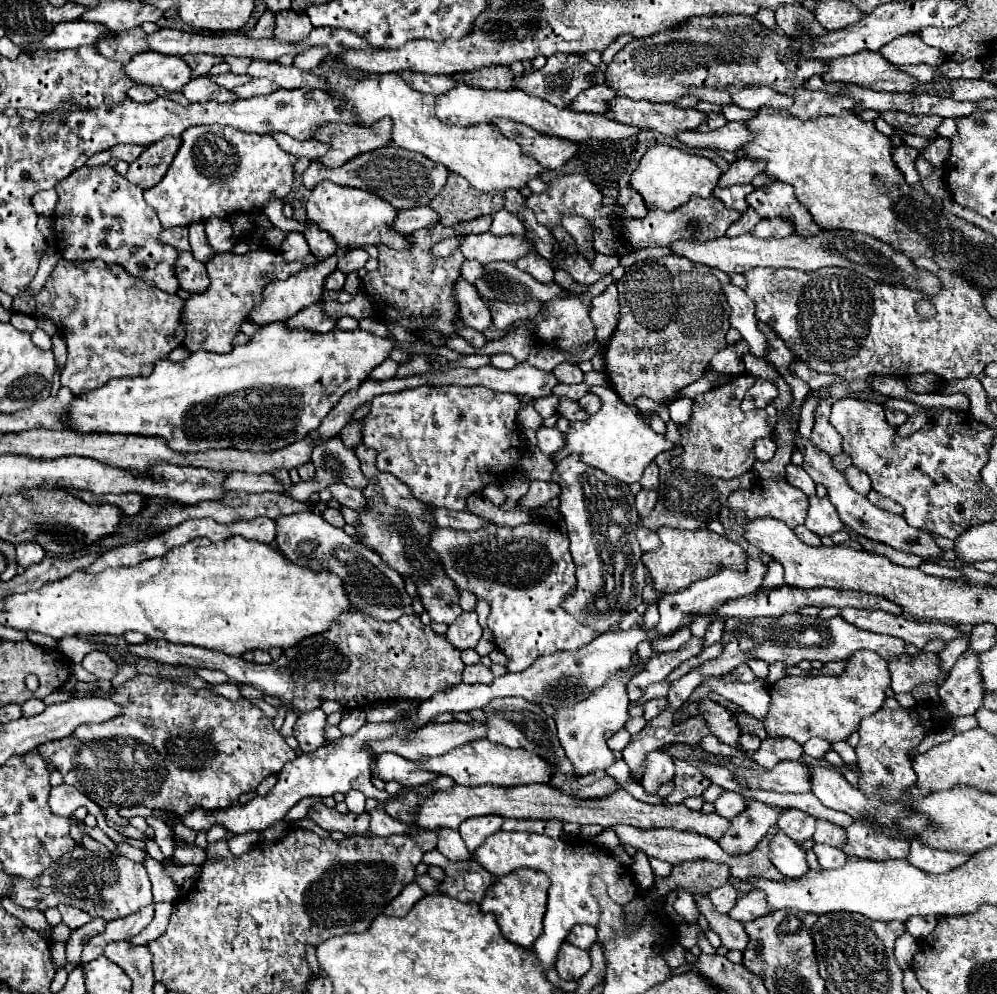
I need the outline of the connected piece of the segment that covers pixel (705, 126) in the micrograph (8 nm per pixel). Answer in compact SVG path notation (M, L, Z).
M706 113L706 121L698 127L698 131L714 131L726 123L726 117L722 113Z

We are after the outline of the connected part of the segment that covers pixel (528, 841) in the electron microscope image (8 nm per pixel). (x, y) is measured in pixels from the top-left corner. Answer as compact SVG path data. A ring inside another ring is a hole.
M498 831L490 835L474 851L474 859L488 873L496 877L508 875L520 867L530 867L530 869L542 871L550 879L550 889L548 889L550 901L548 901L548 911L544 915L544 933L534 943L534 955L542 971L548 971L556 963L556 953L560 945L566 941L566 935L574 925L586 923L596 927L600 923L600 905L590 889L592 877L602 877L602 881L608 885L610 899L616 901L618 905L626 905L638 893L638 887L634 885L634 879L628 867L614 861L608 849L590 841L560 841L560 839L552 839L536 833Z

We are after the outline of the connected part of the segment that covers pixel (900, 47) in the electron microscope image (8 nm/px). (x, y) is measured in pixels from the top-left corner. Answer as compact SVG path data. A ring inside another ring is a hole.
M906 35L898 37L898 41L892 41L890 45L884 45L880 49L882 57L894 65L914 65L914 63L926 63L926 65L942 65L946 61L946 55L940 49L932 49L922 43L918 35Z

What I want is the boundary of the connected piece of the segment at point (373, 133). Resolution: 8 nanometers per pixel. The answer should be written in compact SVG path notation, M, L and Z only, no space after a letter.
M384 117L370 127L346 125L346 123L322 125L314 131L314 139L328 143L330 149L326 157L318 157L316 161L322 163L324 167L344 165L346 161L350 161L352 157L364 151L372 151L372 149L378 149L390 143L392 139L390 133L392 133L390 117Z

